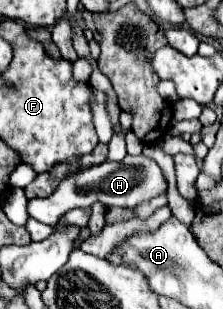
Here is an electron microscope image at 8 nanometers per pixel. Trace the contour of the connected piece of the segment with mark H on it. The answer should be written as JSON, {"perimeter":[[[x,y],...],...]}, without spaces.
{"perimeter":[[[126,155],[124,161],[114,163],[114,161],[104,161],[100,165],[94,167],[86,167],[82,171],[76,171],[74,175],[68,175],[66,179],[62,179],[62,183],[58,185],[58,191],[54,191],[50,197],[44,199],[30,199],[28,203],[28,213],[30,217],[34,217],[40,223],[46,225],[56,225],[58,219],[72,209],[88,209],[92,207],[96,201],[102,203],[104,207],[136,207],[142,201],[148,201],[160,193],[166,193],[166,179],[160,171],[160,167],[144,157],[132,157]]]}

